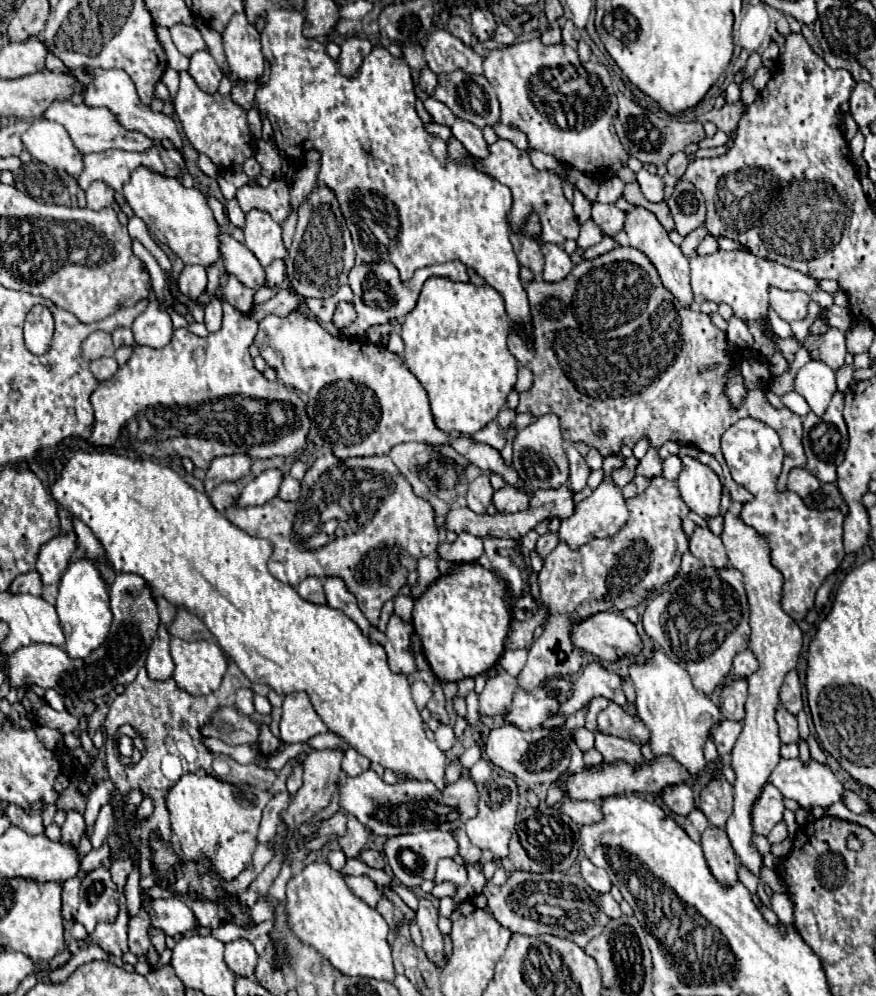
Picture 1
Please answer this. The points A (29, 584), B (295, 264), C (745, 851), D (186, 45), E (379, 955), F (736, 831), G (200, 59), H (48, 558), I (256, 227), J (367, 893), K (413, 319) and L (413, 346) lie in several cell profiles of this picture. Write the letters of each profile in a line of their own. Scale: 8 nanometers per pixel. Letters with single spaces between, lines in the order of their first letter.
A
B
C F
D
E
G
H
I
J
K L

